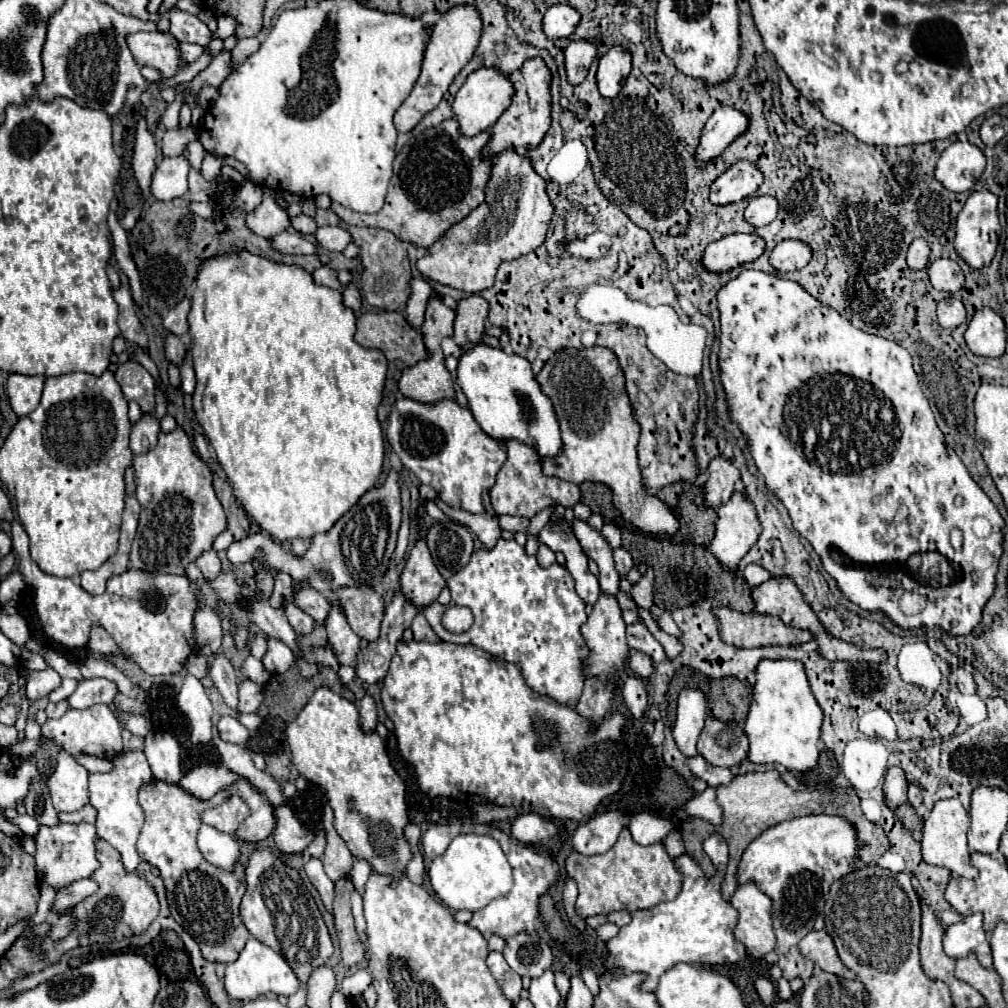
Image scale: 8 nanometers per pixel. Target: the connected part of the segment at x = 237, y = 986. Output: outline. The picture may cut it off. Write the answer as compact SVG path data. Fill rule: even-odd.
M251 937L247 941L247 945L239 953L237 961L229 963L227 971L225 971L225 991L231 999L237 999L237 1001L251 1001L251 999L257 999L259 995L267 995L267 993L275 993L279 997L281 995L289 997L297 989L299 989L299 979L295 977L289 963L279 953L275 953L271 947L257 941L255 937Z

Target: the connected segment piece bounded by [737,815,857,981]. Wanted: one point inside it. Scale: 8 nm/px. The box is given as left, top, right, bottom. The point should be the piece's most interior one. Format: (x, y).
(794, 863)

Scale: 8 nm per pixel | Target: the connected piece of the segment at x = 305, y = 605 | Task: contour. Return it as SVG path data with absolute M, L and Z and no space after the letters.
M305 587L295 595L295 605L301 607L305 613L309 613L317 625L325 625L325 619L329 615L329 601L325 595L317 593L313 587Z

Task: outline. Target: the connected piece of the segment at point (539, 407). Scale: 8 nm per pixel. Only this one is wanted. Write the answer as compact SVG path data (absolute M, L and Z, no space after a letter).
M485 343L463 351L457 367L457 383L469 401L469 409L479 427L495 441L517 439L535 447L545 457L555 457L561 451L559 423L551 399L541 393L539 383L527 359L507 355L503 349L493 349Z

